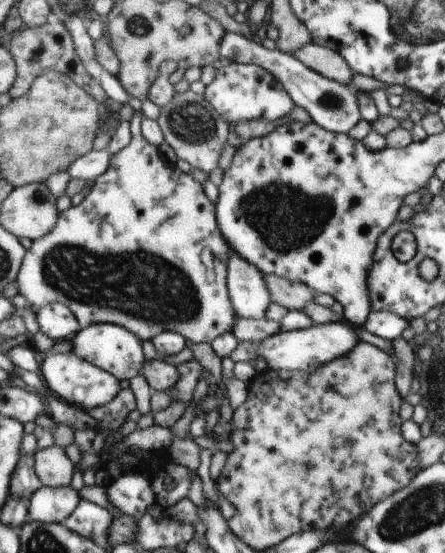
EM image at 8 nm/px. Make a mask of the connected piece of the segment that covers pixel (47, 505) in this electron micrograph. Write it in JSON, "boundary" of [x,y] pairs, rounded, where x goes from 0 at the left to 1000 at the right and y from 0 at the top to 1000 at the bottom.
{"boundary":[[[94,877],[79,886],[65,910],[63,937],[85,946],[135,946],[153,939],[180,913],[180,892],[160,881]]]}

